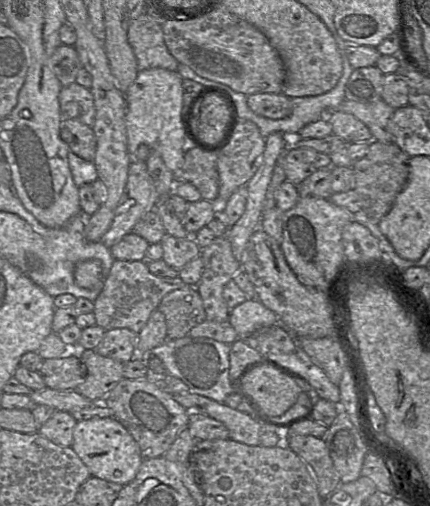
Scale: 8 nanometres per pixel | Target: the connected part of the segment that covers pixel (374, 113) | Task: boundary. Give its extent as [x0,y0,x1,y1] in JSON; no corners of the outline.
[336,99,395,143]

